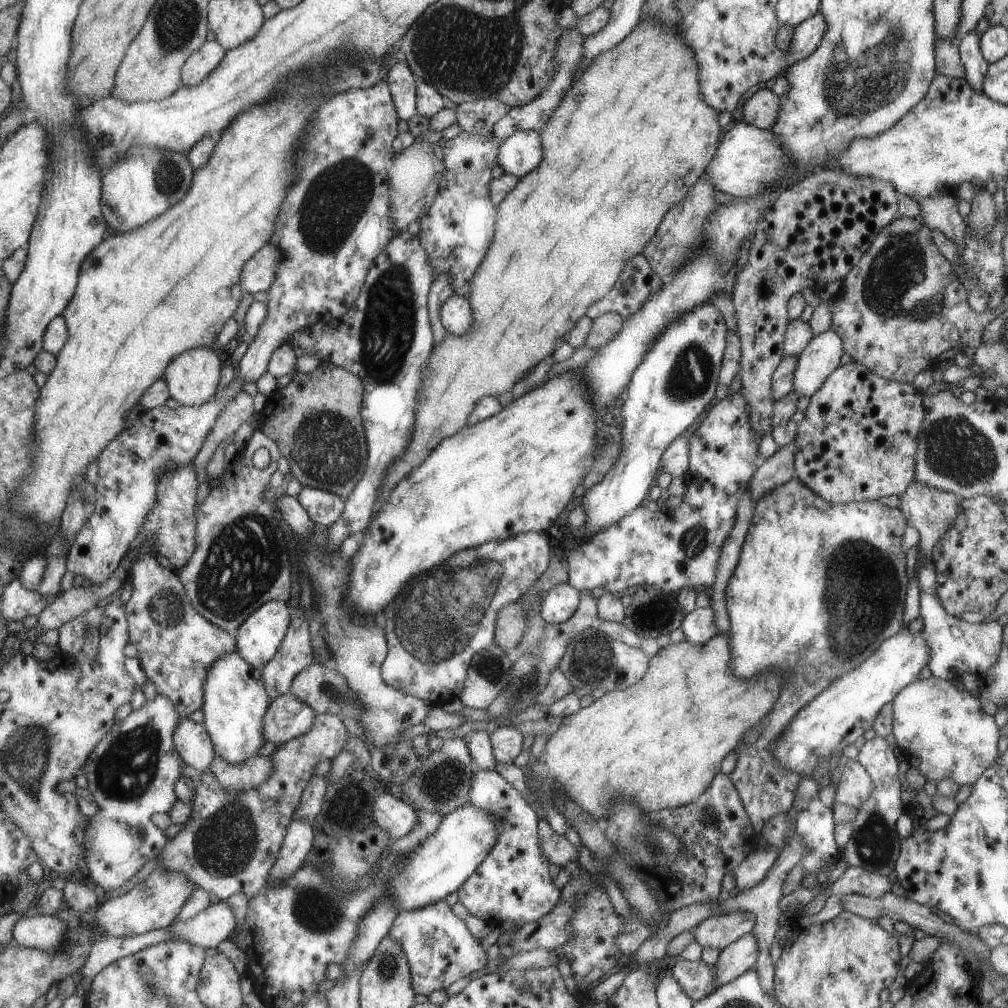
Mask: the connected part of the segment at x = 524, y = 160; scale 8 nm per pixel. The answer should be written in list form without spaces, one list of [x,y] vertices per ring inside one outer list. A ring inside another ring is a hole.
[[[517,131],[501,146],[498,164],[505,173],[521,178],[541,164],[544,154],[544,142],[540,132]]]

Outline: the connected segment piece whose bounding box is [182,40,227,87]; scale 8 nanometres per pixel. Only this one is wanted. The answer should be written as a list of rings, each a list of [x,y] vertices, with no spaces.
[[[217,41],[206,42],[194,52],[185,63],[184,71],[182,72],[183,86],[200,85],[225,58],[227,50],[221,43]]]

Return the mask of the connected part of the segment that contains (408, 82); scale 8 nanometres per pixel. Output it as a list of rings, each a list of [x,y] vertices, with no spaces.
[[[396,61],[389,68],[385,79],[392,90],[400,118],[406,121],[412,119],[418,114],[418,86],[415,82],[415,73],[411,70],[408,61]]]

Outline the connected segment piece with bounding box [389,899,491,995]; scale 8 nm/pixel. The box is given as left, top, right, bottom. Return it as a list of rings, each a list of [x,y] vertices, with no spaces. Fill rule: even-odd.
[[[445,899],[415,911],[399,913],[389,933],[403,945],[402,951],[408,956],[417,994],[428,995],[435,990],[446,990],[459,978],[485,968],[491,959],[488,949],[483,948],[480,939],[467,928],[465,919],[461,920]]]

